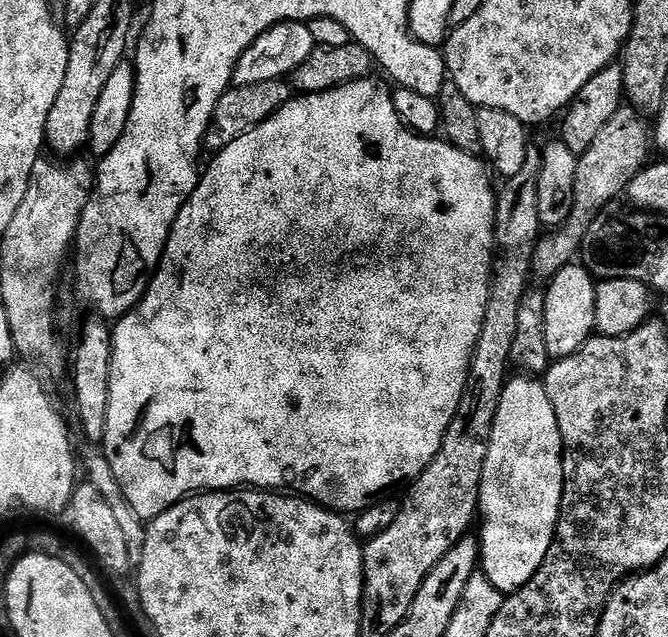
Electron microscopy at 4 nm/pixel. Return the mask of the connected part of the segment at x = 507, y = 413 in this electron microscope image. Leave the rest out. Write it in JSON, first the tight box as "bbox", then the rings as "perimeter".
{"bbox":[478,374,564,594],"perimeter":[[[527,374],[514,376],[505,383],[502,398],[498,402],[498,414],[494,414],[486,462],[482,466],[478,509],[478,568],[486,578],[490,578],[498,591],[505,594],[517,592],[522,586],[526,586],[526,582],[530,582],[530,578],[534,578],[534,574],[542,566],[554,542],[564,493],[564,443],[558,430],[554,406],[550,406],[550,394],[546,394],[539,379]]]}

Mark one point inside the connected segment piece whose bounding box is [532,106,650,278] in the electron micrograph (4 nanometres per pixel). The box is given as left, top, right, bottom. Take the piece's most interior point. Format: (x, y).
(619, 153)

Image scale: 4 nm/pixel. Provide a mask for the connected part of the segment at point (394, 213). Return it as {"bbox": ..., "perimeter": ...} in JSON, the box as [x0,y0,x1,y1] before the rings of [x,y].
{"bbox":[102,78,497,522],"perimeter":[[[365,78],[365,79],[362,79],[362,80],[351,80],[351,81],[350,81],[350,82],[349,82],[349,83],[348,83],[348,84],[343,84],[343,85],[342,85],[342,86],[338,86],[338,87],[337,87],[337,88],[331,88],[331,89],[330,89],[330,90],[326,90],[326,91],[325,91],[325,92],[310,92],[310,93],[307,93],[307,94],[300,94],[300,95],[297,95],[297,96],[296,96],[296,97],[295,97],[295,98],[293,98],[293,99],[292,99],[292,101],[290,101],[290,102],[289,102],[289,103],[288,103],[288,104],[287,104],[287,105],[286,105],[286,106],[282,106],[282,110],[278,110],[278,111],[277,111],[277,112],[275,112],[275,114],[274,114],[274,115],[273,115],[273,116],[271,116],[271,117],[270,117],[270,118],[266,118],[266,122],[262,122],[262,123],[261,123],[261,124],[259,124],[259,125],[258,125],[258,126],[254,126],[254,130],[250,130],[250,131],[249,131],[249,132],[244,132],[244,133],[243,133],[243,134],[242,134],[242,135],[240,135],[240,137],[238,137],[238,139],[236,139],[236,140],[235,140],[235,141],[234,141],[234,142],[230,142],[230,146],[226,146],[226,147],[225,147],[225,148],[221,148],[221,149],[219,149],[219,151],[217,151],[217,152],[216,152],[216,153],[215,153],[215,155],[213,155],[213,156],[216,156],[216,157],[214,157],[214,158],[213,158],[213,160],[212,160],[212,165],[210,165],[210,166],[209,166],[209,168],[207,168],[207,167],[205,167],[205,168],[204,168],[204,169],[203,169],[203,172],[202,172],[202,175],[201,175],[201,177],[200,177],[200,184],[199,184],[199,185],[198,185],[198,187],[197,187],[197,188],[196,188],[196,189],[195,189],[195,190],[194,190],[194,194],[190,194],[190,198],[189,198],[189,199],[188,199],[188,201],[186,201],[186,202],[185,202],[185,204],[184,204],[184,205],[183,205],[183,206],[182,206],[182,210],[181,210],[181,211],[180,211],[180,213],[179,213],[179,214],[178,214],[178,218],[177,218],[177,219],[176,219],[176,220],[175,220],[175,221],[174,221],[174,223],[173,223],[173,224],[172,224],[172,229],[171,229],[171,230],[170,230],[170,234],[169,234],[169,235],[168,235],[168,241],[167,241],[167,242],[166,242],[166,246],[165,246],[165,247],[164,247],[164,253],[163,253],[163,254],[162,254],[162,258],[161,258],[161,259],[160,259],[160,264],[159,264],[159,266],[158,266],[158,267],[157,267],[157,268],[156,268],[156,271],[155,271],[155,272],[153,272],[153,274],[152,274],[152,281],[151,281],[151,282],[150,282],[150,283],[149,283],[149,284],[148,284],[148,288],[147,288],[147,290],[146,290],[146,291],[144,291],[144,296],[143,296],[143,297],[142,297],[142,299],[141,299],[141,300],[140,300],[140,301],[139,301],[139,302],[138,302],[138,303],[137,303],[137,304],[136,304],[136,306],[135,306],[135,308],[133,308],[133,309],[132,309],[132,311],[131,311],[131,312],[127,312],[127,313],[126,313],[126,314],[125,314],[125,315],[124,315],[124,316],[122,316],[122,317],[120,317],[120,319],[119,319],[119,320],[117,320],[117,321],[115,321],[115,324],[114,324],[114,327],[113,327],[113,328],[112,328],[112,365],[111,365],[111,366],[110,366],[110,406],[109,406],[109,407],[108,407],[108,413],[107,413],[107,414],[106,414],[106,434],[105,434],[105,435],[104,435],[104,442],[103,442],[103,445],[102,445],[102,451],[103,451],[103,453],[104,453],[104,457],[106,457],[106,459],[108,459],[108,461],[109,461],[109,462],[110,462],[110,470],[111,470],[111,471],[112,471],[112,473],[113,473],[113,474],[114,474],[114,478],[115,478],[115,479],[116,479],[116,481],[118,481],[118,483],[120,483],[120,489],[121,489],[121,490],[122,490],[122,494],[123,494],[123,495],[124,495],[124,497],[125,497],[125,498],[126,498],[126,502],[130,502],[130,506],[131,506],[131,507],[132,507],[132,509],[133,509],[133,510],[134,510],[134,514],[138,514],[138,515],[139,515],[139,516],[140,516],[140,518],[141,518],[141,520],[143,520],[143,521],[145,521],[145,522],[150,522],[150,521],[152,521],[152,520],[153,520],[153,519],[154,519],[154,517],[156,517],[156,516],[160,516],[160,515],[162,515],[162,513],[164,513],[164,512],[165,512],[165,510],[166,510],[166,509],[168,509],[168,508],[172,508],[172,507],[174,507],[174,506],[175,506],[175,504],[176,504],[176,503],[178,503],[178,502],[179,502],[179,501],[180,501],[180,500],[183,500],[183,499],[185,499],[185,498],[187,498],[187,497],[189,497],[189,496],[191,496],[191,495],[193,495],[193,494],[203,494],[203,493],[206,493],[206,492],[218,492],[218,491],[221,491],[221,490],[240,490],[240,489],[243,489],[243,488],[245,488],[245,489],[248,489],[248,490],[287,490],[287,491],[288,491],[288,492],[289,492],[289,493],[292,493],[292,494],[295,494],[295,495],[297,495],[297,496],[299,496],[299,497],[301,497],[301,498],[307,498],[307,499],[309,499],[309,500],[311,500],[311,501],[313,501],[313,502],[315,502],[315,503],[318,503],[318,504],[323,504],[323,505],[324,505],[324,507],[326,507],[326,508],[330,508],[330,509],[332,509],[332,511],[333,511],[333,512],[335,512],[335,513],[337,513],[337,514],[349,514],[349,513],[348,513],[348,512],[352,512],[352,513],[351,513],[351,514],[359,514],[359,513],[361,513],[361,512],[364,512],[364,511],[365,511],[365,510],[366,510],[366,509],[367,509],[367,508],[368,508],[368,507],[372,507],[372,506],[374,506],[374,505],[375,505],[375,504],[376,504],[376,503],[378,503],[378,502],[380,502],[380,501],[382,501],[382,500],[391,500],[391,499],[393,499],[393,498],[396,498],[396,497],[399,497],[399,496],[400,496],[400,495],[401,495],[401,492],[402,492],[402,489],[403,489],[403,488],[404,488],[404,487],[405,487],[405,486],[408,486],[408,485],[411,485],[411,483],[412,483],[412,481],[413,481],[413,480],[417,480],[417,478],[418,478],[418,477],[419,477],[419,476],[420,476],[420,475],[421,475],[421,474],[422,474],[422,470],[426,470],[426,466],[430,466],[430,462],[431,462],[431,461],[432,461],[432,459],[433,459],[433,458],[434,458],[434,454],[438,454],[438,450],[439,450],[439,449],[440,449],[440,447],[441,447],[441,446],[442,446],[442,438],[446,438],[446,430],[447,430],[447,429],[448,429],[448,427],[449,427],[449,426],[450,426],[450,422],[451,422],[451,421],[452,421],[452,419],[453,419],[453,418],[454,418],[454,414],[455,414],[455,413],[456,413],[456,411],[457,411],[457,410],[458,410],[458,402],[462,402],[462,394],[463,394],[463,393],[464,393],[464,387],[465,387],[465,386],[466,386],[466,378],[467,378],[467,377],[468,377],[468,371],[469,371],[469,370],[470,370],[470,362],[471,362],[471,361],[472,361],[472,355],[473,355],[473,354],[474,354],[474,346],[475,346],[475,345],[476,345],[476,343],[477,343],[477,342],[478,342],[478,334],[482,334],[482,322],[483,322],[483,321],[484,321],[484,319],[485,319],[485,318],[486,318],[486,302],[487,302],[487,301],[488,301],[488,295],[489,295],[489,294],[490,294],[490,286],[491,286],[491,285],[492,285],[492,258],[493,258],[493,255],[494,255],[494,249],[495,249],[495,247],[496,247],[496,239],[495,239],[495,238],[494,238],[494,226],[495,226],[495,225],[496,225],[496,197],[497,197],[497,193],[496,193],[496,192],[495,192],[495,191],[494,191],[494,188],[493,188],[493,192],[492,192],[492,184],[491,184],[491,182],[490,182],[490,181],[488,181],[488,174],[489,174],[489,175],[490,175],[490,172],[489,172],[489,169],[488,169],[488,168],[487,168],[487,167],[486,167],[486,164],[485,164],[485,161],[484,161],[484,160],[483,160],[483,159],[480,159],[480,158],[479,158],[479,157],[476,157],[476,156],[471,156],[471,155],[470,155],[470,154],[469,154],[469,153],[464,153],[464,152],[463,152],[463,151],[462,151],[462,150],[460,150],[460,149],[459,149],[459,148],[458,148],[458,146],[456,146],[456,145],[454,145],[454,144],[452,144],[452,143],[449,143],[449,142],[448,142],[448,140],[446,140],[446,139],[444,139],[444,138],[433,138],[433,137],[432,137],[432,136],[422,136],[422,135],[417,135],[417,134],[416,134],[416,133],[415,133],[415,132],[413,132],[413,131],[412,131],[412,130],[411,130],[411,129],[409,129],[409,128],[408,128],[408,127],[407,127],[407,125],[406,125],[406,124],[404,124],[404,122],[403,122],[403,120],[402,120],[402,118],[400,118],[400,117],[399,117],[399,116],[398,116],[398,112],[396,112],[396,110],[395,110],[395,98],[394,98],[394,96],[393,96],[393,93],[392,93],[392,92],[391,92],[391,91],[390,91],[390,88],[389,88],[389,85],[388,85],[388,84],[387,84],[387,83],[384,83],[384,84],[385,84],[385,85],[384,85],[384,84],[379,84],[379,82],[378,82],[378,81],[376,81],[376,80],[372,80],[372,79],[373,79],[373,78]]]}

